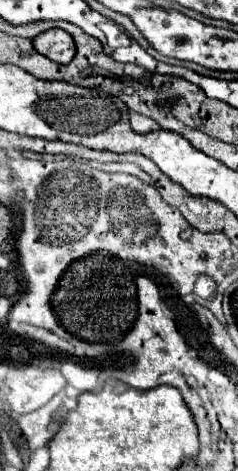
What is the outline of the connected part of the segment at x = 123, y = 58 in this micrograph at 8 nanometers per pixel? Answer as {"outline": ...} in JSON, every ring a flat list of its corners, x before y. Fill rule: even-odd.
{"outline":[[101,38,101,42,103,42,105,52,107,52,113,60,117,60,117,62,131,62,131,64,143,66,143,68,149,70,149,72,165,74,165,64,163,64,163,62,157,62,155,58,151,58,135,40,131,40,131,46,129,46,129,48,117,48,117,50,113,50,113,52,109,50,105,38]]}

